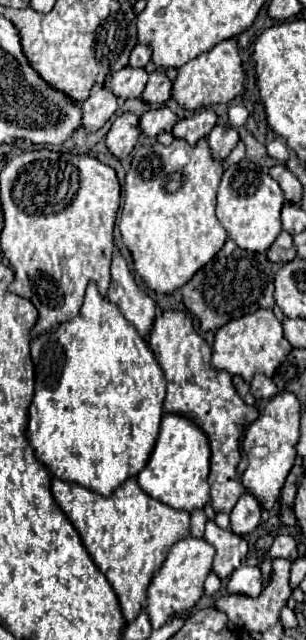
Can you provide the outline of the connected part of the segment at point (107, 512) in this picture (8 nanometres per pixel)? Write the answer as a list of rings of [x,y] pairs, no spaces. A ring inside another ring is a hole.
[[[53,478],[51,492],[77,528],[93,562],[113,586],[125,620],[131,622],[147,598],[147,586],[159,564],[163,564],[165,552],[179,536],[189,534],[189,512],[175,510],[147,496],[135,478],[127,478],[109,498],[59,478]]]

